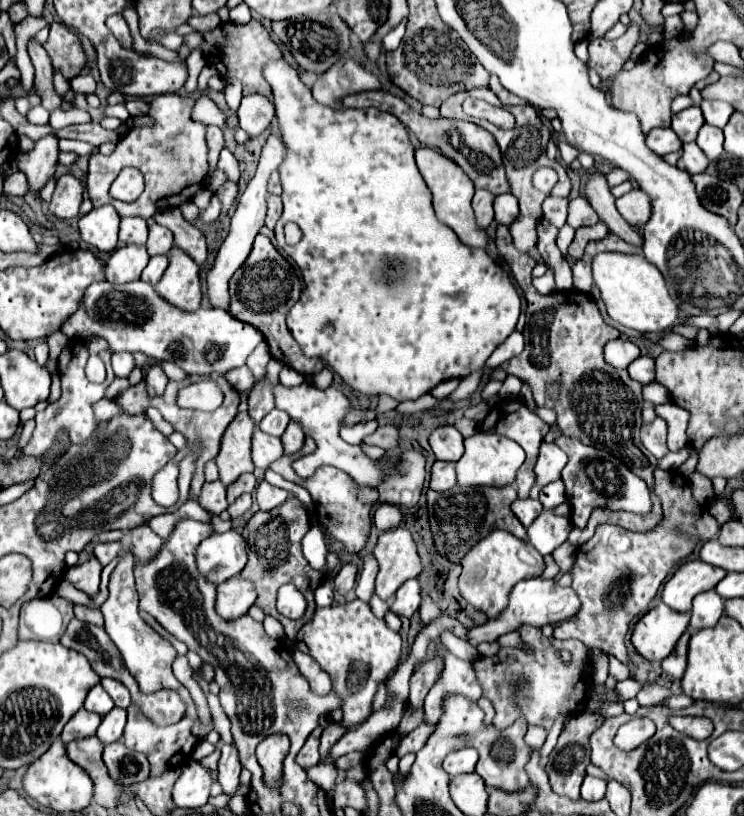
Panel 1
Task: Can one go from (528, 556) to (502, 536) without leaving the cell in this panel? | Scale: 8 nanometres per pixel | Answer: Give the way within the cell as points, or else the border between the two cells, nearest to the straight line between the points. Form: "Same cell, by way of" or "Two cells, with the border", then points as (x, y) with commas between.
Same cell, by way of (523, 550)

